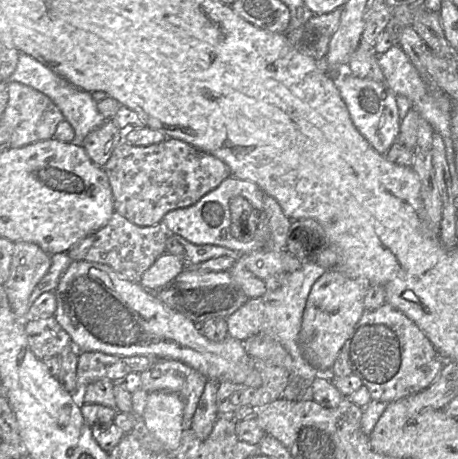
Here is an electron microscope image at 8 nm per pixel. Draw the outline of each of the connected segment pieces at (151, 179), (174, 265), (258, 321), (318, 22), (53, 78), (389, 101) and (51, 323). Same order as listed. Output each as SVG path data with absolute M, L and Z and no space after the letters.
M167 138L149 146L134 146L123 141L113 151L103 168L112 190L115 212L141 227L159 224L169 211L195 204L231 176L229 167L222 160L176 138Z
M164 252L143 273L140 285L150 292L155 292L178 276L186 267L184 259Z
M306 261L302 263L300 269L286 273L282 283L274 290L266 292L258 298L248 299L239 309L226 318L228 325L228 337L244 341L247 338L265 333L277 340L289 353L291 357L291 377L301 377L307 382L313 379L324 379L331 372L320 372L315 369L303 357L299 332L301 330L302 316L306 301L313 284L326 272L326 269L314 263Z
M342 8L329 13L313 15L299 28L286 31L290 43L300 52L313 57L318 62L324 62L329 43L338 29Z
M19 53L17 67L9 78L9 82L18 82L27 85L47 95L60 109L66 121L75 131L72 144L83 146L84 139L93 130L101 127L106 118L98 111L97 102L90 92L84 91L72 85L64 77L54 73L35 58L25 53Z
M347 74L340 80L338 88L357 130L378 153L385 155L400 133L396 94L386 84L353 74Z
M54 316L27 321L25 333L30 349L40 360L60 357L72 345L70 336Z

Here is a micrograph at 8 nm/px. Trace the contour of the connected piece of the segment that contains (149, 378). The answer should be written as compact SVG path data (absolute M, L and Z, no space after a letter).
M157 359L151 369L140 373L141 388L147 392L170 392L179 396L184 404L182 427L184 430L191 428L191 422L200 397L203 393L207 379L199 371L176 360Z

